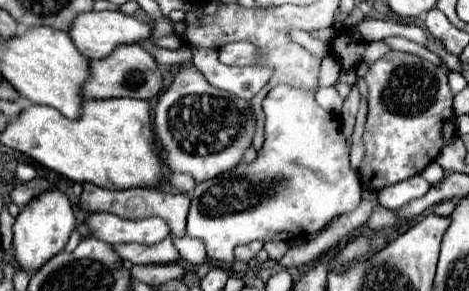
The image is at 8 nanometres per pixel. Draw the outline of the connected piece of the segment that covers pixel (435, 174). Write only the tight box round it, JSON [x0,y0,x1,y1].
[421,163,445,185]

